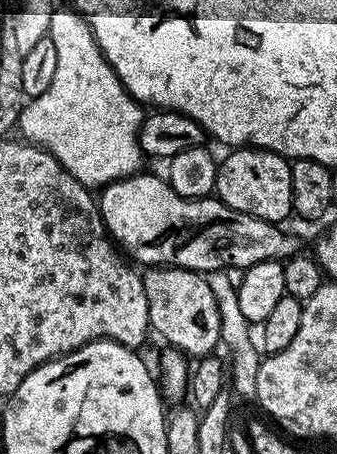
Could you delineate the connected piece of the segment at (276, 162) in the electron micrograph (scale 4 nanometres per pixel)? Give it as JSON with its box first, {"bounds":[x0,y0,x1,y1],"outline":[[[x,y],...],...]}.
{"bounds":[215,147,293,224],"outline":[[[241,147],[232,150],[231,155],[221,159],[219,172],[215,182],[215,195],[225,205],[237,209],[241,213],[249,213],[258,219],[264,219],[270,223],[282,224],[286,215],[292,214],[291,202],[293,201],[293,185],[291,184],[291,164],[284,156],[272,151],[261,151],[257,147]]]}

